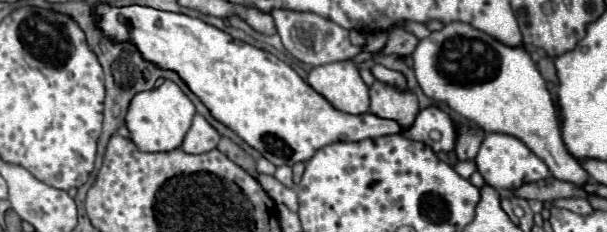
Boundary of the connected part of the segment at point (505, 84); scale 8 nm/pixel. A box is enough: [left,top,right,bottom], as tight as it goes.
[412,21,590,187]

